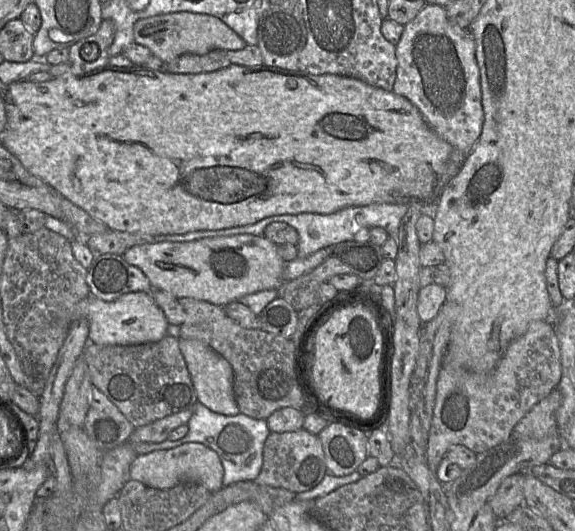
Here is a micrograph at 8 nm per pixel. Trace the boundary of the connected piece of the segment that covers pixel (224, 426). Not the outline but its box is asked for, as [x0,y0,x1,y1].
[132,401,271,487]

